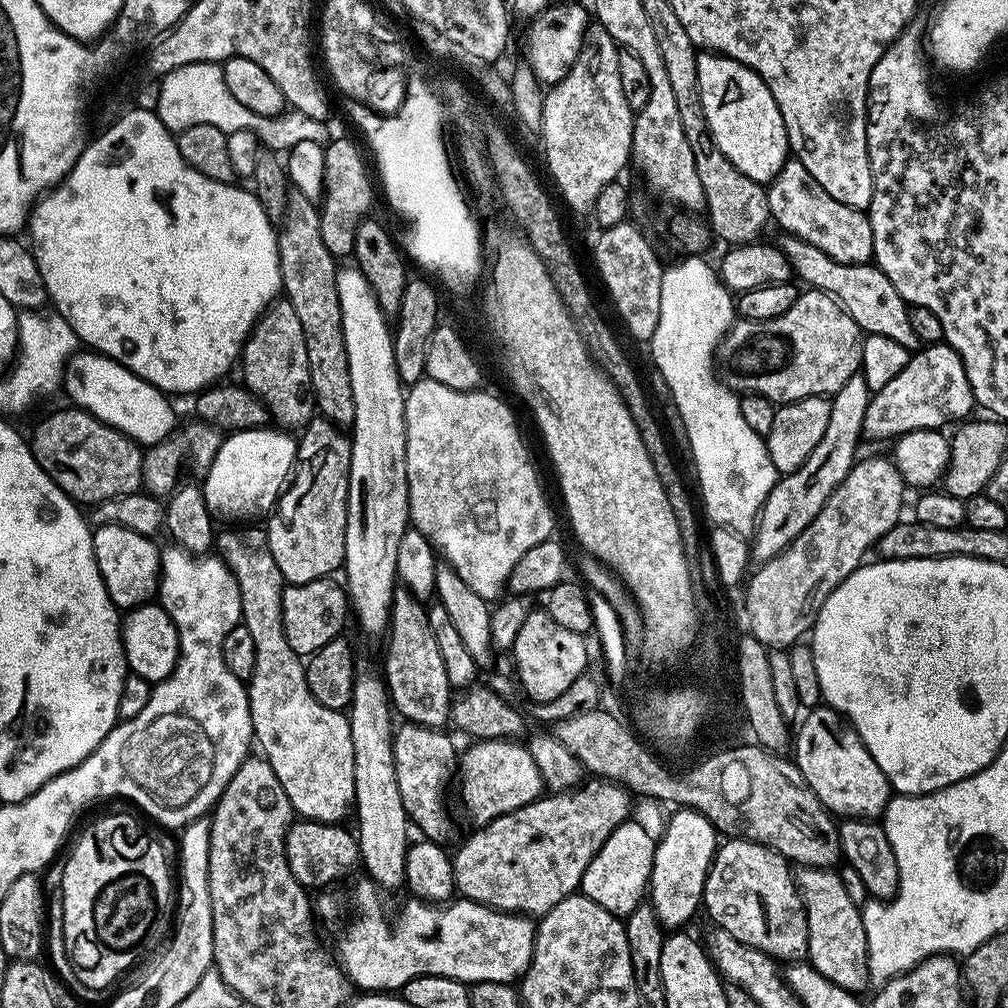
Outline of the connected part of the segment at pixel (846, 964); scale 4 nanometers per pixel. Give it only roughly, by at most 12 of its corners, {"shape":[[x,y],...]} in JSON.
{"shape":[[797,867],[808,963],[860,994],[866,930],[832,868]]}

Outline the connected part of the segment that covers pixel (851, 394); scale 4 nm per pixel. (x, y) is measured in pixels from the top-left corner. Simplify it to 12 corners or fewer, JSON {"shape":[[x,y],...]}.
{"shape":[[860,374],[832,393],[818,446],[756,515],[763,562],[810,526],[858,459],[872,394]]}

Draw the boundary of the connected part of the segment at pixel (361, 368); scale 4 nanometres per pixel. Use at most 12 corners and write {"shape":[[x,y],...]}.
{"shape":[[355,266],[336,274],[354,394],[342,573],[388,631],[409,527],[393,329]]}

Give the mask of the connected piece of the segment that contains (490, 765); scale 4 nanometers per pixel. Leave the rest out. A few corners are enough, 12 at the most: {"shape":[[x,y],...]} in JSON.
{"shape":[[519,739],[458,756],[464,808],[483,826],[546,785]]}

